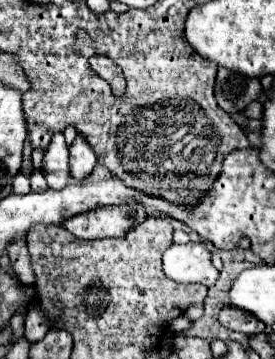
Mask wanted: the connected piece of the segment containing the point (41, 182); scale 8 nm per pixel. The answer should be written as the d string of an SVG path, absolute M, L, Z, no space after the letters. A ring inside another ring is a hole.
M31 165L31 191L33 191L33 193L41 193L41 191L45 191L45 189L49 189L45 177L41 175L39 169L35 169L35 167Z

